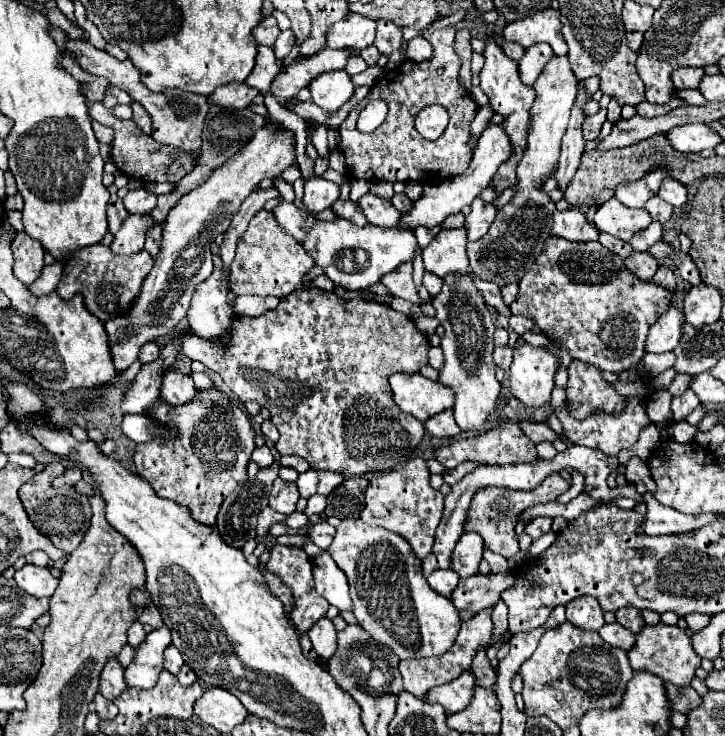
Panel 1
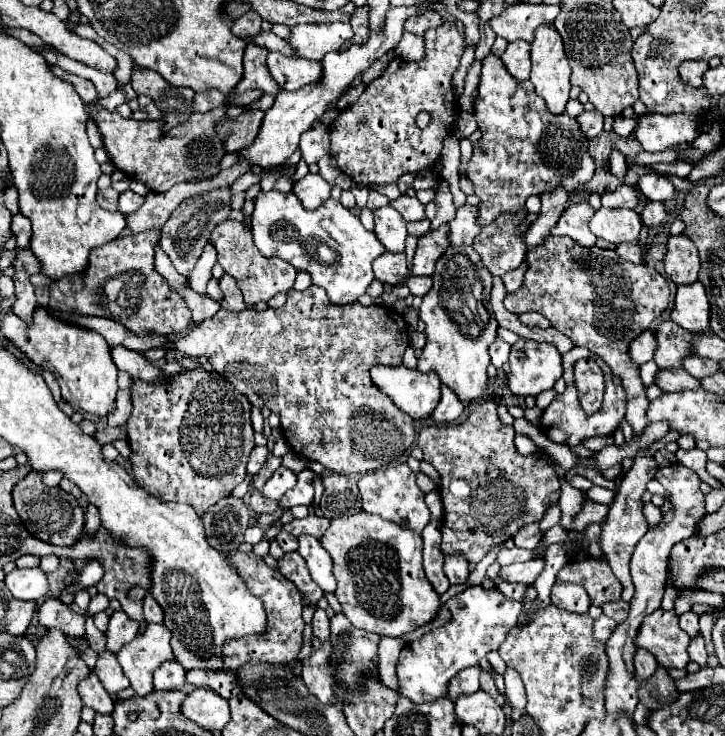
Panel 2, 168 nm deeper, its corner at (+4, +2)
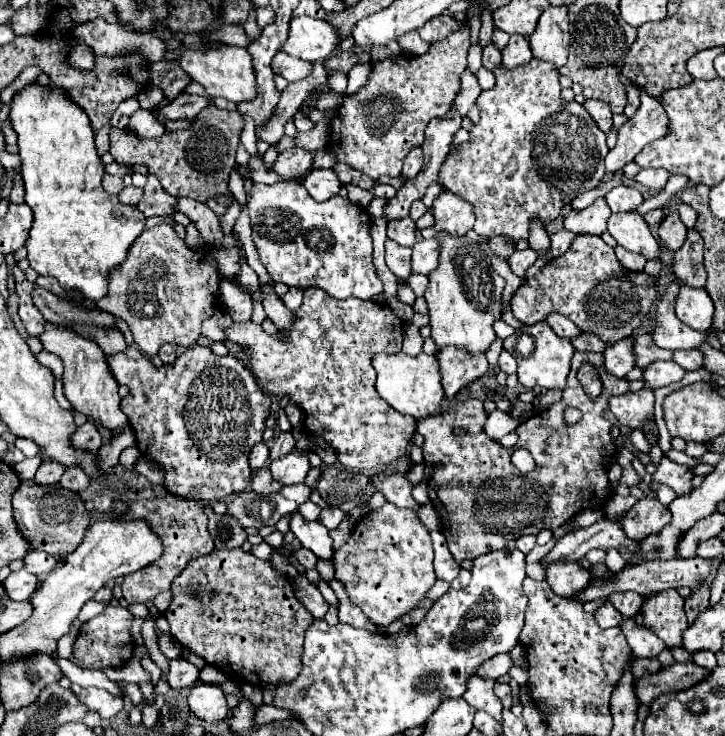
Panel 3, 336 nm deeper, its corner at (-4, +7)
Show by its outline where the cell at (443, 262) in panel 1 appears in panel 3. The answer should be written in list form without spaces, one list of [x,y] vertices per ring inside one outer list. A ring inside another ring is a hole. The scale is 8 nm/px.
[[[436,238],[422,240],[414,244],[412,252],[412,272],[418,274],[430,274],[438,266],[438,252],[440,252],[440,242]]]

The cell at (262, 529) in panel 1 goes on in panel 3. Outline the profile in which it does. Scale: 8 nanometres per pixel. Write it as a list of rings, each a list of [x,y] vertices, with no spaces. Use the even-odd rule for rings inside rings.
[[[266,466],[260,468],[260,470],[254,474],[254,478],[252,478],[252,490],[254,490],[256,494],[260,494],[260,496],[278,492],[280,488],[282,488],[282,484],[278,484],[278,482],[270,476],[270,470],[268,470]]]

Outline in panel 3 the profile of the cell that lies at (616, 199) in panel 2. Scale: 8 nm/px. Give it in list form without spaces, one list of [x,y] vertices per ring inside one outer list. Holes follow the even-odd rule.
[[[616,186],[608,192],[606,202],[612,212],[630,212],[630,210],[636,210],[644,202],[644,198],[636,188]]]

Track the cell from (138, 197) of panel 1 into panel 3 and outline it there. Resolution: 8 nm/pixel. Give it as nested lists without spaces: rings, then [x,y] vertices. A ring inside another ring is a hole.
[[[126,186],[126,188],[118,194],[118,198],[120,198],[122,204],[132,204],[132,206],[136,206],[136,204],[140,202],[140,198],[142,198],[142,188]]]

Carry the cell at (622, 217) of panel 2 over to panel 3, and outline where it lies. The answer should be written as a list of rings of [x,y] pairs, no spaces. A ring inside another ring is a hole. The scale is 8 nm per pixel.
[[[638,212],[612,214],[608,218],[608,232],[618,242],[618,246],[642,254],[646,260],[660,258],[662,244],[652,236],[648,224]]]

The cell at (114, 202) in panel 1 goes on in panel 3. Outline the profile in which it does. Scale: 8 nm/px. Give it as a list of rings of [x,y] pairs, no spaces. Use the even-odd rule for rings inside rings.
[[[104,174],[104,178],[102,178],[102,186],[106,188],[108,194],[118,194],[118,192],[124,188],[122,178],[120,178],[120,176],[110,176],[110,174]]]

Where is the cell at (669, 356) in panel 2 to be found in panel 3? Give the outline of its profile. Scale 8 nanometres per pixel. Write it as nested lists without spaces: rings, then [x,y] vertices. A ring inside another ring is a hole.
[[[634,334],[634,356],[636,356],[636,366],[646,368],[654,360],[672,360],[672,350],[662,350],[652,344],[650,334]]]

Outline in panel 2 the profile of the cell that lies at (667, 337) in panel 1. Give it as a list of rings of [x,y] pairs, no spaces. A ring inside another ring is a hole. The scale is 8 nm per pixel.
[[[648,329],[646,333],[638,335],[632,343],[630,343],[630,357],[636,365],[642,365],[646,361],[650,361],[654,357],[654,349],[658,347],[658,343],[654,341],[654,329]]]

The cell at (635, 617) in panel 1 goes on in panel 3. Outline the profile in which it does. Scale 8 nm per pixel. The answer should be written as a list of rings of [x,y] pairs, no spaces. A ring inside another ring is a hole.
[[[622,592],[622,594],[614,594],[614,596],[610,596],[608,600],[614,604],[614,608],[616,608],[624,618],[636,616],[636,614],[638,614],[638,610],[640,610],[640,606],[642,606],[642,602],[644,602],[644,598],[642,598],[642,596],[638,596],[636,592]]]

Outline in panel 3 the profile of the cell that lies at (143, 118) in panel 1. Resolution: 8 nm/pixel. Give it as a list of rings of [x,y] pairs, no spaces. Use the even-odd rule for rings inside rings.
[[[160,60],[150,66],[152,78],[150,84],[164,90],[166,98],[176,98],[190,82],[192,78],[182,70],[182,66],[176,64],[176,60]]]

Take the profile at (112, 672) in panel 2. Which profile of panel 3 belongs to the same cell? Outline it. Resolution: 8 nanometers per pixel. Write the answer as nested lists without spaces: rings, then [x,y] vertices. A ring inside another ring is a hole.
[[[120,684],[120,686],[126,692],[126,696],[132,700],[134,706],[138,706],[144,700],[144,696],[142,696],[142,692],[140,692],[140,688],[136,684]]]

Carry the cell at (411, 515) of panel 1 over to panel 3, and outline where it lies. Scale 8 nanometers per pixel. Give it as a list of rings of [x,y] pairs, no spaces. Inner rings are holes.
[[[374,476],[372,478],[374,486],[386,496],[388,502],[392,502],[398,508],[410,508],[410,510],[418,510],[420,504],[412,498],[412,488],[414,484],[408,482],[406,476],[390,476],[390,478],[382,478],[382,476]]]

